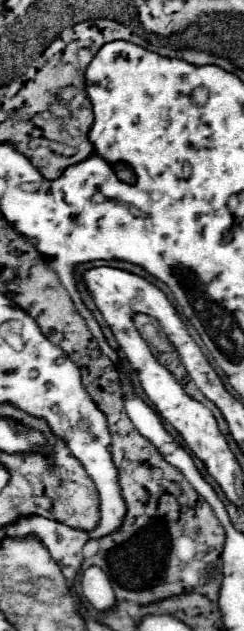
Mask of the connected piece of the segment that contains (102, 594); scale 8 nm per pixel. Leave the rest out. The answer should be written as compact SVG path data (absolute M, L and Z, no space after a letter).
M87 568L83 572L81 592L89 600L89 604L99 612L115 608L115 594L113 594L111 582L107 580L107 576L101 568Z

